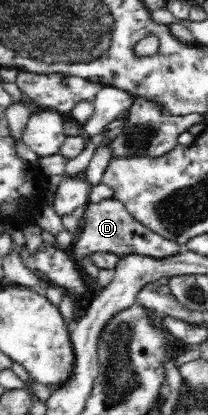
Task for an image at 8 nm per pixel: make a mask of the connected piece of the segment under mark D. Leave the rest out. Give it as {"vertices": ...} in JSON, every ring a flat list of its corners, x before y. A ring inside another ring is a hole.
{"vertices":[[115,198,101,200,98,203,89,203,85,207,84,216,80,221,80,229,70,246,71,255,79,267,82,267,82,259,94,252,113,253,117,256,128,254,140,254,153,258,165,258,179,254,185,249,178,242,163,238,162,235,143,226,125,208,125,205]]}

